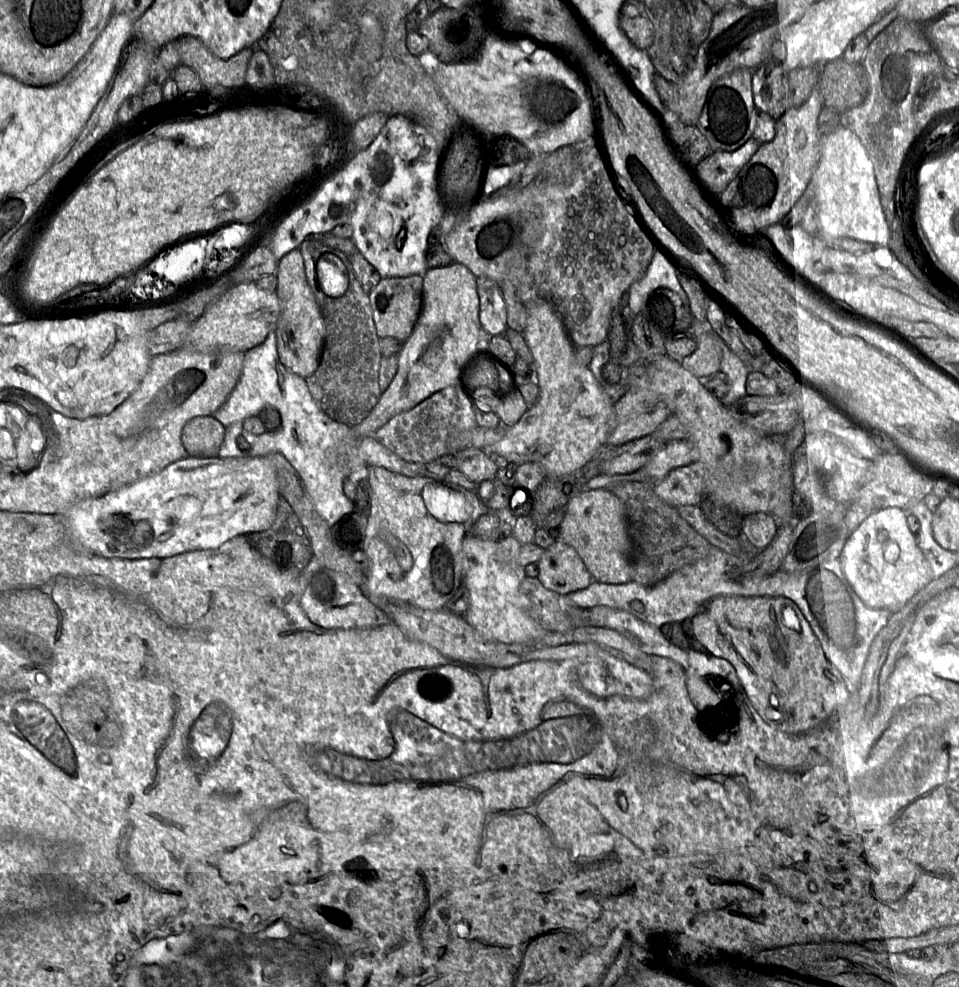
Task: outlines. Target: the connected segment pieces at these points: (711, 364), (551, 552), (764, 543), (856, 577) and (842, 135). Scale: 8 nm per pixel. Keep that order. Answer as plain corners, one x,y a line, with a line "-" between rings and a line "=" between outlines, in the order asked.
710,333
699,336
699,345
695,352
681,364
698,379
707,378
720,371
722,350
=
560,540
544,550
537,564
537,579
545,588
558,594
585,589
593,581
577,551
=
758,512
743,517
741,535
757,549
765,549
774,539
778,523
770,513
=
888,507
872,513
848,537
839,558
850,586
873,609
895,613
934,577
929,562
907,524
907,512
=
839,126
822,139
821,155
810,181
822,241
853,238
888,246
890,229
881,206
873,163
859,137

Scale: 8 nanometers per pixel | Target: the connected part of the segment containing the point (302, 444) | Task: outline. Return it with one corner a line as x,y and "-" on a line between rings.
275,330
268,333
265,341
262,344
260,344
260,345
258,345
258,346
256,346
256,347
254,347
254,348
252,348
244,353
243,369
242,369
242,373
241,373
241,376
239,378
239,381
238,381
236,387
234,388
234,390
232,391
232,393
229,395
226,402
213,414
213,416
218,421
220,421
223,424
223,426
226,428
234,422
244,421
246,418
249,418
251,416
258,416
259,413
264,408
272,409
272,424
275,425
278,430
269,432
269,431
267,431
267,429
265,429
264,433
262,433
261,435
255,436
255,435
251,434
250,432
248,432
247,430
245,430
243,427
243,431
241,434
246,439
251,441
251,443
252,443
250,449
245,450
245,454
248,454
248,457
263,457
264,455
271,454
271,453
282,454
288,460
288,462
295,468
297,473
299,474
299,476
302,480
303,486
304,486
316,512
327,522
327,524
330,527
332,527
336,522
338,522
343,516
345,516
345,515
347,515
355,510
354,501
351,501
350,499
348,499
343,491
343,482
347,477
354,477
355,479
357,479
357,483
358,483
358,480
360,480
360,479
367,480
369,466
383,467
391,472
398,473
398,474
401,474
401,475
404,475
407,477
423,476
424,464
406,462
402,458
400,458
398,455
393,453
391,450
386,448
384,445
382,445
380,442
378,442
377,439
375,438
375,436
374,437
364,437
364,438
356,437
356,435
353,433
352,428
349,425
336,422
336,421
332,420
331,418
329,418
315,403
315,401
312,398
312,396
309,392
309,389
307,387
306,380
303,379
302,377
292,373
291,371
289,371
280,362
278,352
277,352
277,342
276,342

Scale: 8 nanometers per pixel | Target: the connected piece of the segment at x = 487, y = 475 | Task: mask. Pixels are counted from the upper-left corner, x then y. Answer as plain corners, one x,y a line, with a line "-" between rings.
467,448
456,454
457,469
475,483
496,479
497,465
482,449

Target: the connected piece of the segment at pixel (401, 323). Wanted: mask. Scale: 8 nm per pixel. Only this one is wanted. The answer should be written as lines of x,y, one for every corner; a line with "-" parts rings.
420,275
382,278
369,293
373,320
379,338
392,337
405,342
412,334
423,305
423,281

